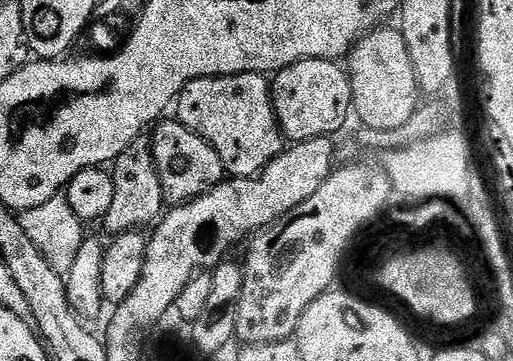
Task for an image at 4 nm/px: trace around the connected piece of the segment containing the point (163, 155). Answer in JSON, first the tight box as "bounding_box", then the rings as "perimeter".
{"bounding_box":[151,119,226,206],"perimeter":[[[164,119],[151,130],[152,158],[162,183],[164,200],[169,206],[184,205],[193,201],[198,195],[210,191],[215,185],[225,180],[226,174],[218,151],[206,143],[194,131],[190,131],[179,119]]]}

